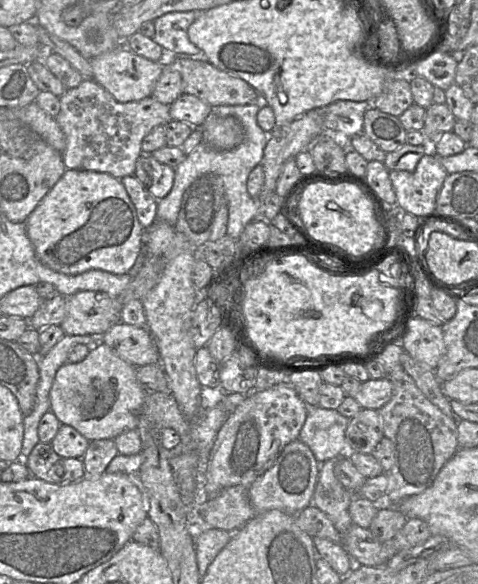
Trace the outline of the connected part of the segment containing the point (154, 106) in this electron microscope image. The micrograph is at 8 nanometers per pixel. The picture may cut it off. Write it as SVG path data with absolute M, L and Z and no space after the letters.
M83 79L75 88L67 89L60 97L60 111L55 117L66 138L66 148L62 160L66 169L102 172L121 179L134 175L135 164L143 153L143 138L156 126L165 126L171 121L169 105L160 103L153 97L139 101L121 103L93 79Z

